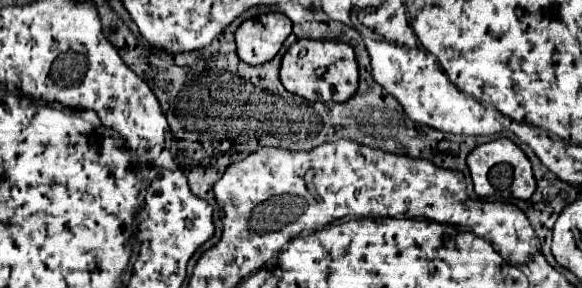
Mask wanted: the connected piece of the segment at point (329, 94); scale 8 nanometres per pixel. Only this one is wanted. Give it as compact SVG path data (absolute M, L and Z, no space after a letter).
M301 39L283 55L281 83L287 91L311 103L343 103L349 101L359 87L359 65L347 43Z

